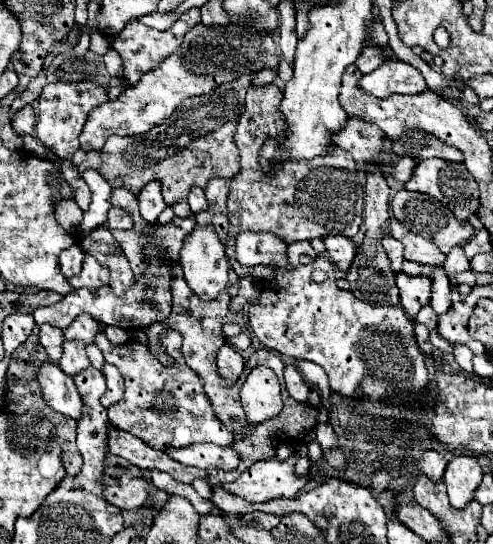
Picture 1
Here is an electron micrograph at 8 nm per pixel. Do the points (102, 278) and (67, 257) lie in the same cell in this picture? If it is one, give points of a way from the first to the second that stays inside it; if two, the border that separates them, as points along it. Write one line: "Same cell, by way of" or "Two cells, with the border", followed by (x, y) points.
Two cells, with the border (68, 279), (72, 278), (72, 276), (77, 276), (81, 272), (81, 265), (83, 264), (85, 255)

